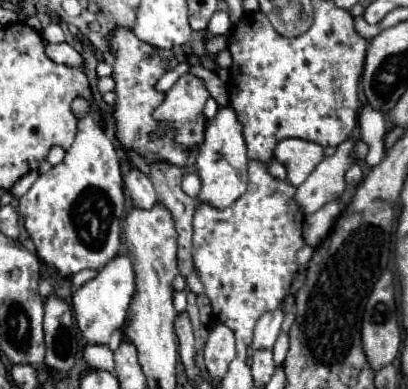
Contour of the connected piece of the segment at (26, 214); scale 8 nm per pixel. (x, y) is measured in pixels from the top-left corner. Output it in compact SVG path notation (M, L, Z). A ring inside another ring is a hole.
M75 99L73 111L79 117L79 133L73 147L67 149L67 159L39 175L29 193L19 199L19 213L37 247L39 259L53 265L61 277L81 269L101 269L117 255L125 207L121 163L113 143L97 125L89 101Z

